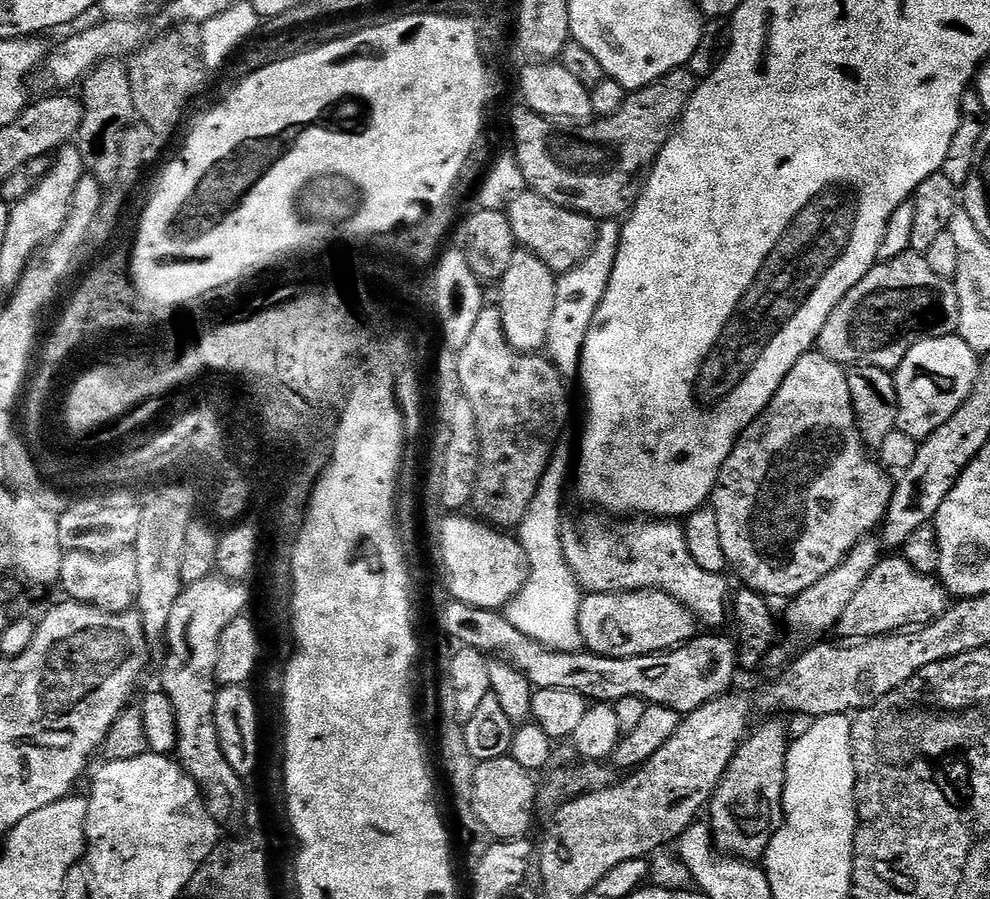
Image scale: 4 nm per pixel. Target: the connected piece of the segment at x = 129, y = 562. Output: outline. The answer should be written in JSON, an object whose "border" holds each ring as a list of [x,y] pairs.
{"border":[[[132,550],[108,554],[65,551],[58,584],[59,587],[64,587],[65,597],[78,600],[81,604],[98,606],[107,612],[127,612],[138,598],[138,558]]]}

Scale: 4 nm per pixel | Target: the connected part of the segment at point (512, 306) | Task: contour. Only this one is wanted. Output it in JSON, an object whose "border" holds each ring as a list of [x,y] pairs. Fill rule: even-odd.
{"border":[[[517,250],[514,258],[510,258],[510,270],[506,270],[503,280],[498,284],[501,292],[498,307],[502,314],[502,326],[506,338],[510,342],[510,346],[514,346],[519,352],[536,354],[547,345],[550,324],[554,322],[557,279],[557,273],[552,272],[550,266],[546,266],[546,262],[542,262],[542,258],[538,258],[533,252]]]}

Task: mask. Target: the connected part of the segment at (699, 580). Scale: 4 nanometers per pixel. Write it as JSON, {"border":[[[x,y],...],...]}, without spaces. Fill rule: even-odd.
{"border":[[[644,518],[639,522],[624,522],[621,528],[604,528],[601,532],[564,533],[564,553],[570,570],[576,575],[576,581],[585,593],[590,592],[665,592],[682,602],[695,614],[697,621],[705,629],[720,630],[724,624],[724,615],[730,612],[730,592],[728,584],[721,574],[710,574],[702,570],[690,554],[686,534],[679,523],[668,518]]]}

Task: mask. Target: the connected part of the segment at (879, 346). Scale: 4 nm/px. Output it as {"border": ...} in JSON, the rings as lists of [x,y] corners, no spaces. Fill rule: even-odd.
{"border":[[[909,251],[898,258],[890,258],[876,263],[834,306],[830,318],[826,318],[826,326],[822,326],[818,341],[818,351],[826,354],[834,362],[845,366],[861,364],[862,366],[878,366],[882,370],[892,372],[900,367],[906,354],[919,340],[955,336],[960,331],[960,299],[958,290],[952,280],[942,278],[942,274],[934,274],[927,255]]]}

